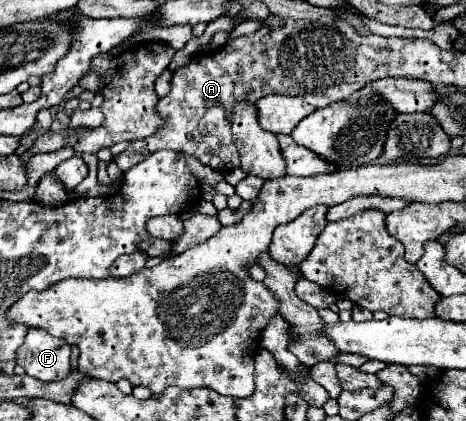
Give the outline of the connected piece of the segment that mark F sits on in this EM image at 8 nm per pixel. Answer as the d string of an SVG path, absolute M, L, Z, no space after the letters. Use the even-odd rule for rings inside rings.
M29 328L25 342L17 350L17 364L37 380L61 380L71 372L71 346L41 328Z

